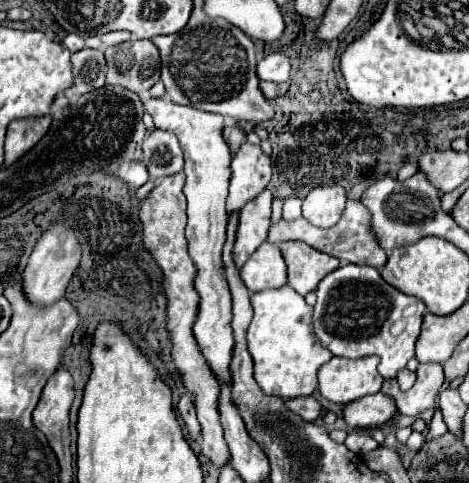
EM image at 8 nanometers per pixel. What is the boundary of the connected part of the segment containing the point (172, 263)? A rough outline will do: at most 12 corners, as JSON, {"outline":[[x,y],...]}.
{"outline":[[183,173],[143,199],[143,247],[163,271],[171,355],[195,395],[201,453],[229,447],[219,385],[193,335],[199,293],[187,251]]}

